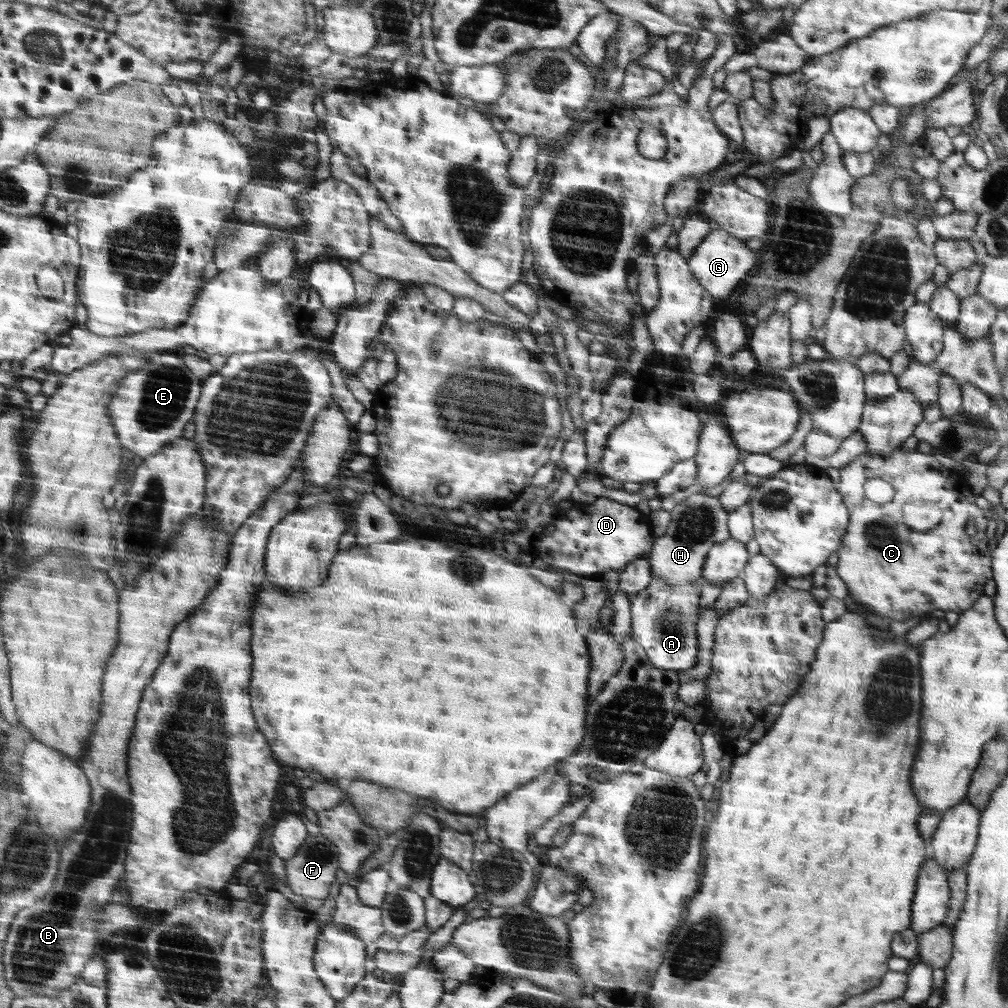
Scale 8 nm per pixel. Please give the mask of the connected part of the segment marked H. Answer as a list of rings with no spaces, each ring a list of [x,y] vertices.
[[[695,493],[676,503],[671,511],[671,523],[666,532],[654,541],[648,558],[651,576],[668,584],[687,584],[701,578],[710,550],[730,537],[728,520],[729,513],[721,505],[720,497]]]

